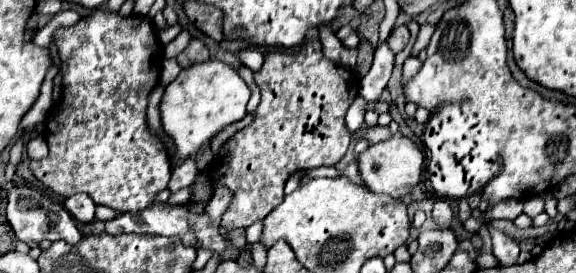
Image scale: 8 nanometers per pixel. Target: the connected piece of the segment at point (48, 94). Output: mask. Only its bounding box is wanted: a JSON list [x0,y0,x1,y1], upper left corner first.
[19,59,58,130]

